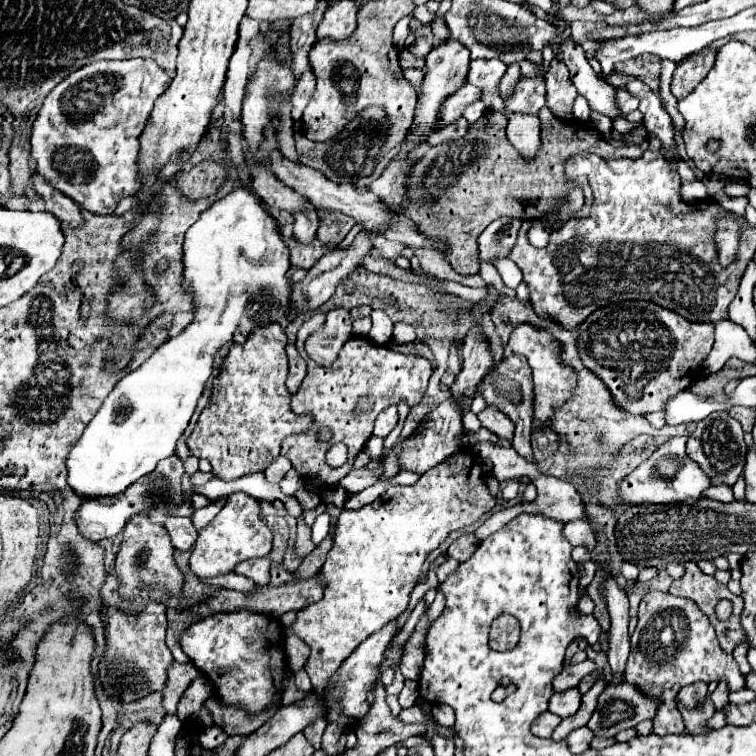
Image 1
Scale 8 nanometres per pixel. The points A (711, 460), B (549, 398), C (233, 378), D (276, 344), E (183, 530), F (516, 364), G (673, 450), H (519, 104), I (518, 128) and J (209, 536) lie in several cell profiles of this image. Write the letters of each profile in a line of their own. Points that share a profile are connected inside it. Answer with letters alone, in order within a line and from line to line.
A
B
C D
E
F
G
H
I
J

